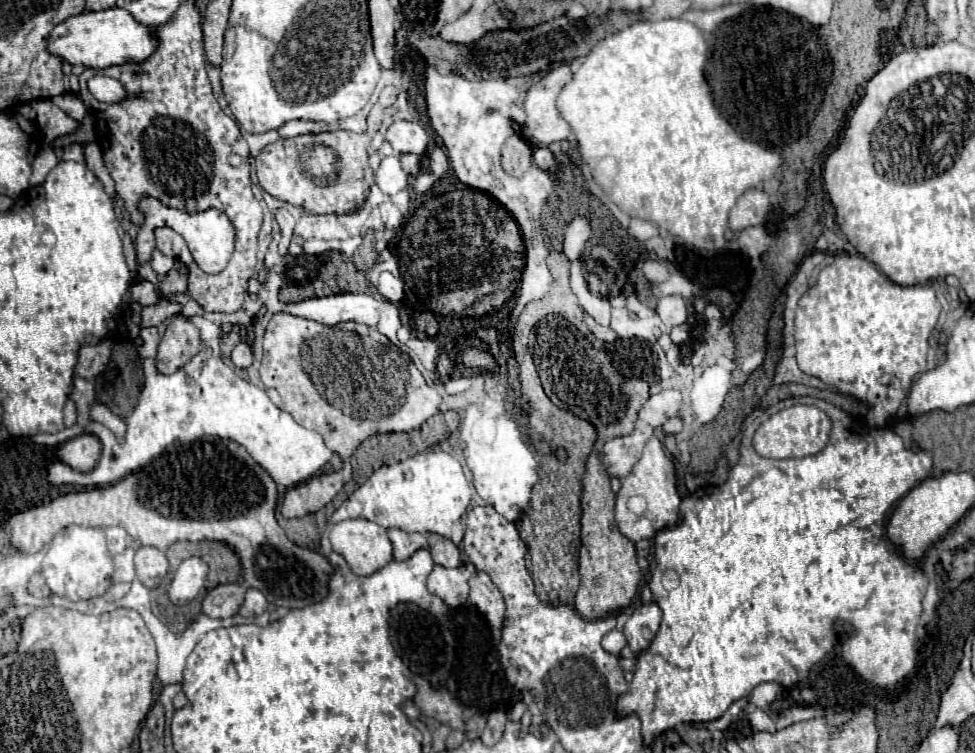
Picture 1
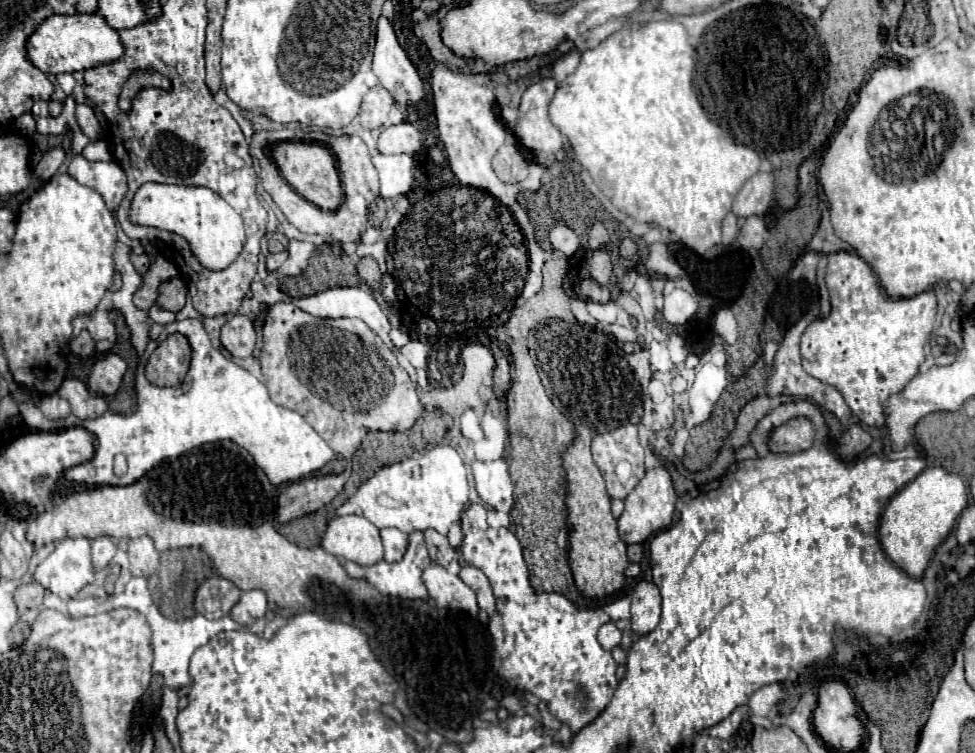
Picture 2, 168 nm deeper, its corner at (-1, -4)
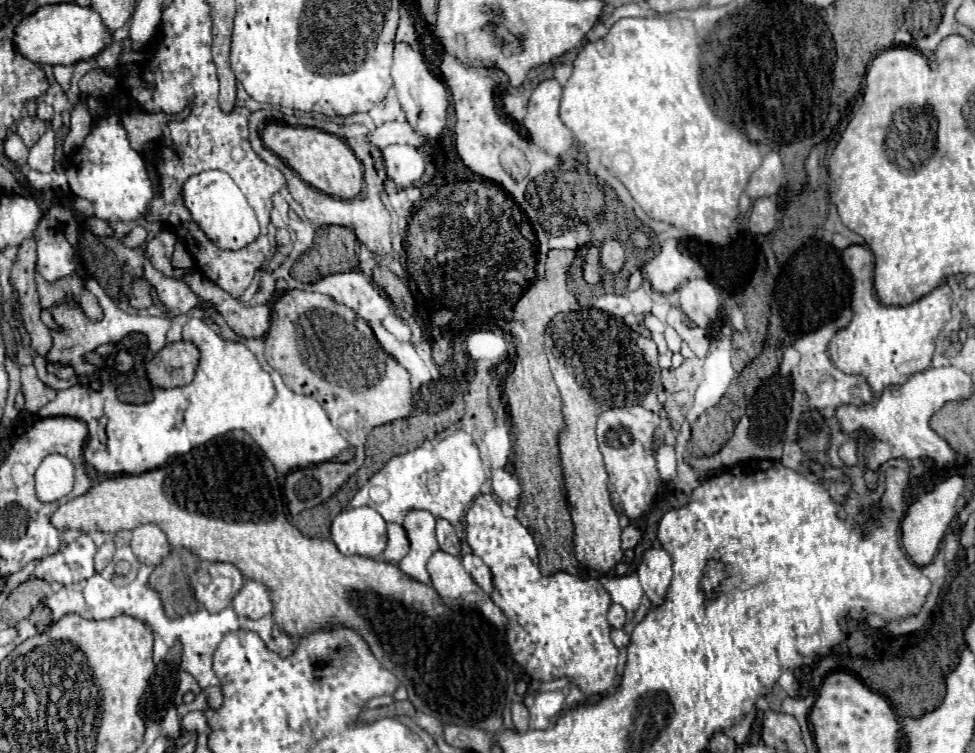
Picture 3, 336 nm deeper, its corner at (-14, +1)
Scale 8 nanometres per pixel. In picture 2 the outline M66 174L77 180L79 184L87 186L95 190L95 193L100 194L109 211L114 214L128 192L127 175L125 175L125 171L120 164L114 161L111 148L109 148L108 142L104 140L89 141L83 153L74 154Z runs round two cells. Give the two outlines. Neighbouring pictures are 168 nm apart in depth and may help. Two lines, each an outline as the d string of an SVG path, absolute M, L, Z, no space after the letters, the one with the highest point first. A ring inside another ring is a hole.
M104 140L89 141L83 151L89 161L114 161L108 142Z
M83 153L74 154L66 174L100 194L114 214L128 192L127 175L116 161L89 161Z

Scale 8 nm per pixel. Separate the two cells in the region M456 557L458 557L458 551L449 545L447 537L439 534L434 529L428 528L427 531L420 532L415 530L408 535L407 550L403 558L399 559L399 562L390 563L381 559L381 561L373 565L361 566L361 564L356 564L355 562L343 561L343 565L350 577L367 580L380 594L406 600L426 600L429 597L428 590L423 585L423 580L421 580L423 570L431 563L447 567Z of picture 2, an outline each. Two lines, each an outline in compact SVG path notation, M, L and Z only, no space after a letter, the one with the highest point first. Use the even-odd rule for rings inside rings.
M428 528L424 531L424 540L432 563L447 567L454 558L458 557L458 551L449 545L447 537L436 530Z
M419 530L412 531L408 535L407 550L403 558L399 559L399 562L390 563L384 562L381 559L381 561L373 565L361 566L361 564L356 564L355 562L343 561L345 571L350 577L367 580L380 594L406 600L429 599L428 590L423 585L423 580L421 580L421 573L431 563L432 560L430 559L424 540L424 532L420 532Z

